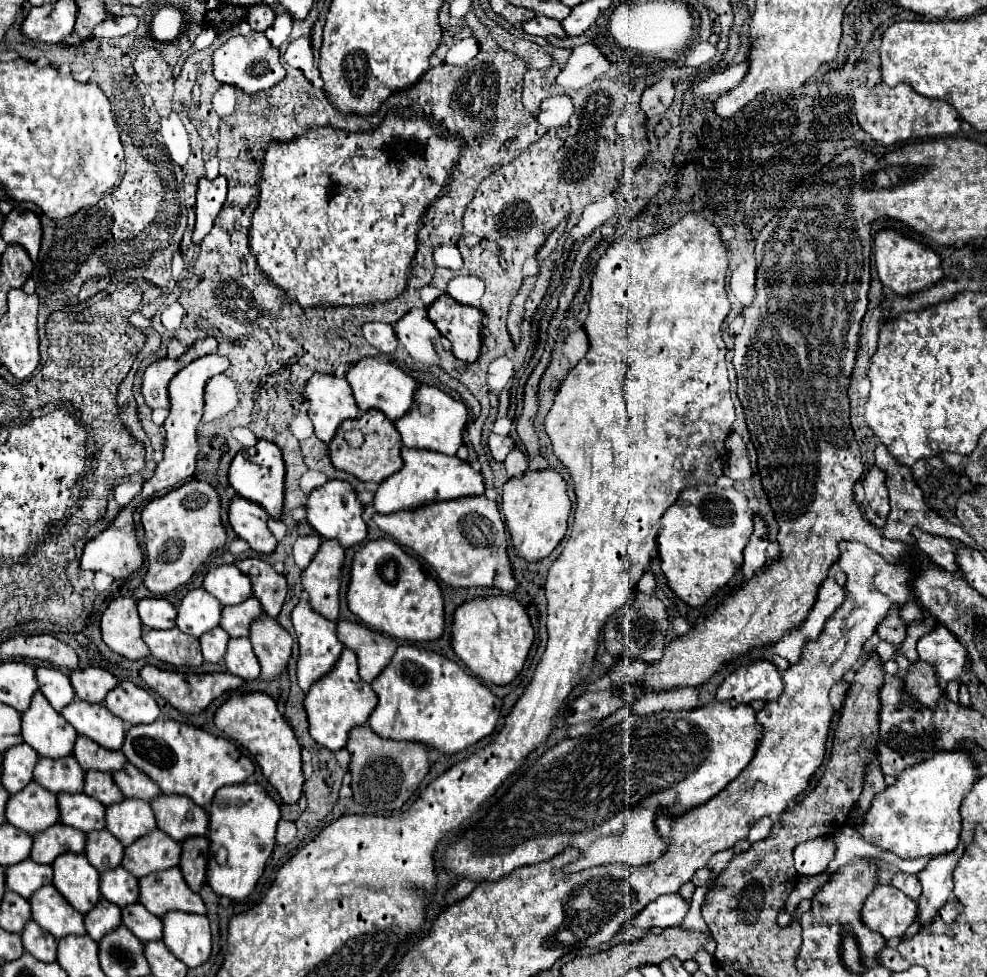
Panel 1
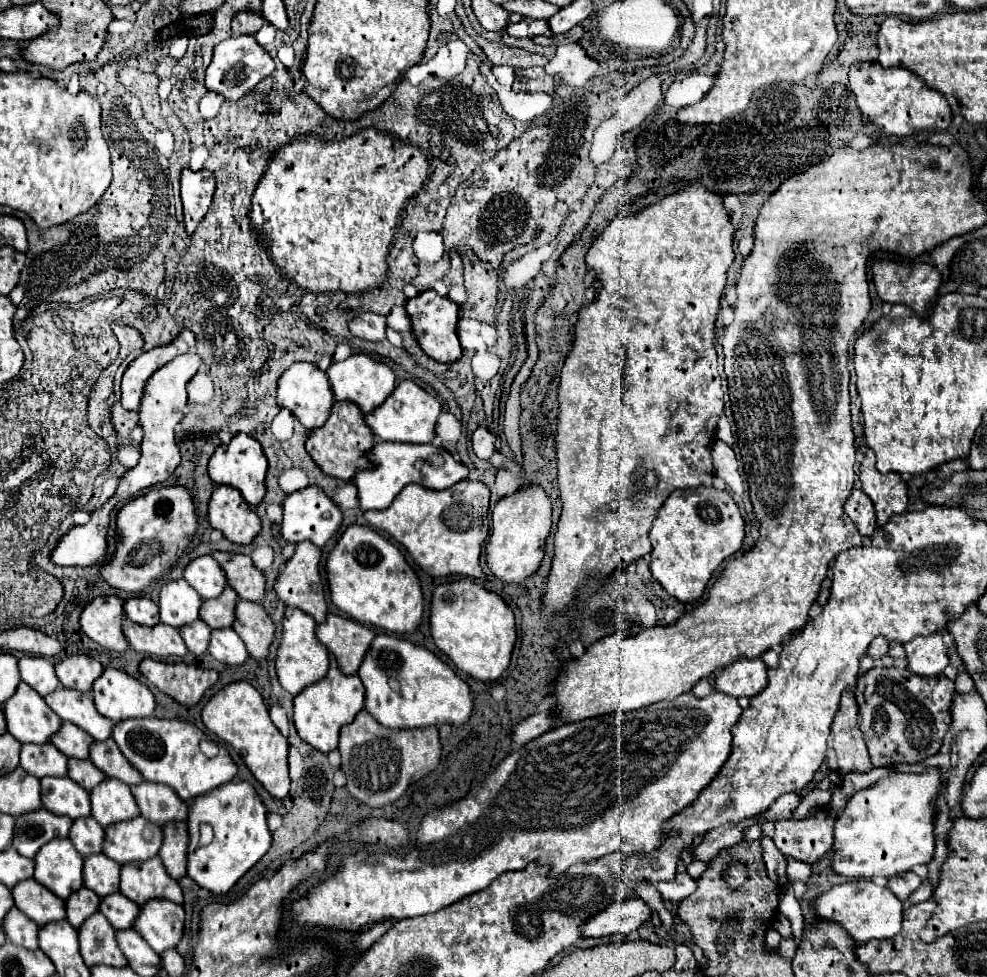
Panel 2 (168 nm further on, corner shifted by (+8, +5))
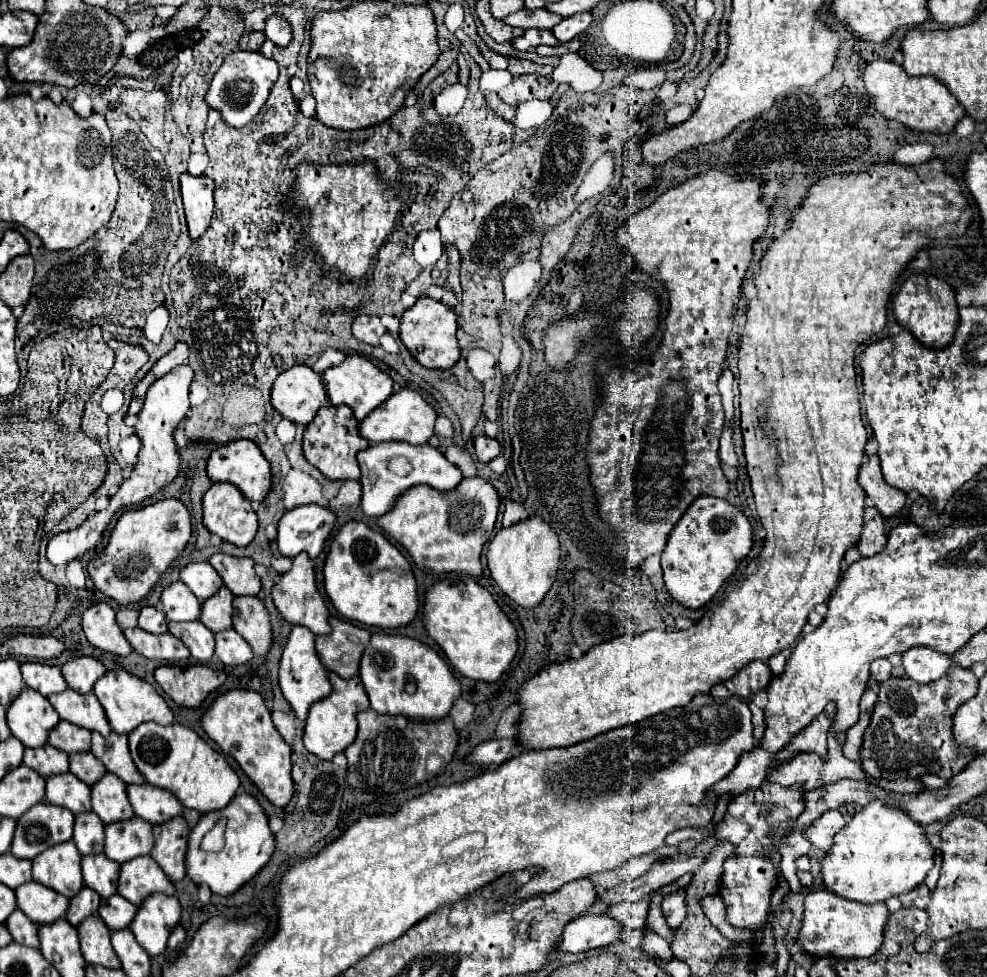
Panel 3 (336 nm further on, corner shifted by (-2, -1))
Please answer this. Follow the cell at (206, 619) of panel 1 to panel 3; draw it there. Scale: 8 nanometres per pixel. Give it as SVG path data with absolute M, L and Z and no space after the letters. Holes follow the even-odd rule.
M175 582L167 586L161 592L161 604L163 604L163 614L167 616L167 620L173 620L173 622L199 620L201 602L183 582Z

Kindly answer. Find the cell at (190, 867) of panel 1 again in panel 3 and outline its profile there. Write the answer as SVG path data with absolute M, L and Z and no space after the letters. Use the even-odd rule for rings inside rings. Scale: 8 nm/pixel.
M175 816L159 826L153 826L153 848L149 856L161 866L171 882L179 882L185 876L185 850L187 850L189 826L183 816Z

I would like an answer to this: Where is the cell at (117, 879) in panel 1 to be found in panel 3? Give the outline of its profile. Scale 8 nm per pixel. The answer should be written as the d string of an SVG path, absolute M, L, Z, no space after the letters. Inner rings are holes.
M89 854L81 858L83 882L95 890L101 898L109 898L117 894L117 874L119 864L105 858L105 854Z

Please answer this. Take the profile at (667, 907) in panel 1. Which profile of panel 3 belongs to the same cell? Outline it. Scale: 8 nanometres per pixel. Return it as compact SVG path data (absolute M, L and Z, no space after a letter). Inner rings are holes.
M605 914L581 916L563 928L561 940L557 942L557 950L579 954L593 948L603 948L619 940L621 930L623 924Z

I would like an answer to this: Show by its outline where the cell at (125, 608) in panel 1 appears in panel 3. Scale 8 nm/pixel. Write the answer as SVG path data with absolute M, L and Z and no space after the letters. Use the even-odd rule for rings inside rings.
M105 602L95 604L83 614L83 634L87 642L103 652L111 652L117 656L127 656L131 652L129 642L125 640L121 628L115 620L115 610Z

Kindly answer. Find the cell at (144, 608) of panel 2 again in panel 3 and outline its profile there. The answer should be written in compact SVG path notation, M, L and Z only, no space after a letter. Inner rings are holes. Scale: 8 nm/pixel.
M145 606L139 614L139 628L153 634L165 634L167 632L167 618L161 610L153 606Z

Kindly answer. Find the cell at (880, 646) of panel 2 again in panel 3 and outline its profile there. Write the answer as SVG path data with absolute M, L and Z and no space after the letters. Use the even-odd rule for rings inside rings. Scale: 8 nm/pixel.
M881 658L881 660L875 660L871 664L871 670L869 670L871 678L877 680L877 682L887 682L891 678L891 664L887 658Z

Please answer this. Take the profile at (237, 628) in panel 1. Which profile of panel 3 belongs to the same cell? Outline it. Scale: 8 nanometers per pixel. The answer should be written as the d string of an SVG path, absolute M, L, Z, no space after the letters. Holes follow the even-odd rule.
M219 588L217 594L207 598L201 604L201 622L211 630L211 632L221 632L225 628L231 628L231 616L233 616L233 594L229 590Z

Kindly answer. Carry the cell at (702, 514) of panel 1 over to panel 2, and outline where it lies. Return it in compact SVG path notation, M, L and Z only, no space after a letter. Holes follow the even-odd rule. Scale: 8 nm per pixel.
M675 490L659 508L649 532L653 544L649 568L671 596L681 602L693 602L705 592L715 568L741 548L743 534L743 516L727 490Z

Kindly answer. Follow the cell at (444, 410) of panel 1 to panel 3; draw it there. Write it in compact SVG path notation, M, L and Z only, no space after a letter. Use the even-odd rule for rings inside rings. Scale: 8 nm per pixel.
M401 388L393 392L381 406L377 406L369 418L363 418L359 422L359 434L369 442L369 444L379 444L379 442L391 442L391 440L401 440L409 444L427 444L427 440L435 434L433 424L435 424L435 410L411 388Z

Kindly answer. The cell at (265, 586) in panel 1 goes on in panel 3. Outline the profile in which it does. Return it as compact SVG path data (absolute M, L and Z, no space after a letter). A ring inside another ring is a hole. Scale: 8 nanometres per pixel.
M217 552L209 558L211 566L219 572L223 584L233 592L233 596L257 596L261 590L261 578L255 574L251 558L237 558Z

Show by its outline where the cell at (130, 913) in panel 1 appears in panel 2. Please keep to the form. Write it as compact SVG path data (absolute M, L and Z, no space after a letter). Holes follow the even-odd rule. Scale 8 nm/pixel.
M117 892L113 896L101 898L99 912L107 916L107 920L111 922L111 926L115 930L129 930L129 928L133 928L133 924L135 924L141 910L135 902L127 900L123 894Z

